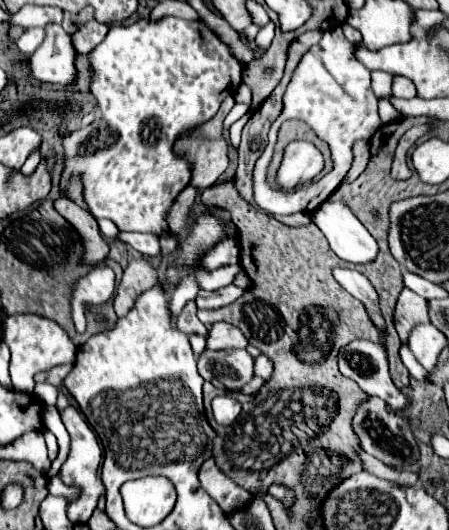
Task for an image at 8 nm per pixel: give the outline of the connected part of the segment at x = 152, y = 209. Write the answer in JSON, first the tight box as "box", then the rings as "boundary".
{"box":[60,17,242,235],"boundary":[[[164,17],[156,23],[152,21],[146,21],[146,19],[140,19],[138,23],[134,25],[110,25],[108,29],[108,35],[104,37],[102,43],[98,43],[90,53],[88,53],[88,61],[90,61],[90,71],[92,71],[92,77],[90,77],[90,91],[96,93],[96,101],[98,101],[98,107],[100,107],[100,117],[86,125],[86,127],[80,127],[76,131],[68,131],[62,135],[62,151],[64,151],[64,167],[62,167],[62,177],[60,177],[60,193],[66,195],[68,191],[68,183],[74,175],[80,177],[80,183],[82,183],[82,189],[84,189],[84,201],[86,201],[86,211],[94,217],[94,219],[110,219],[114,221],[114,225],[120,229],[120,231],[138,231],[138,233],[154,233],[154,235],[164,235],[164,233],[170,233],[170,227],[168,227],[168,211],[174,203],[174,199],[182,193],[182,189],[190,183],[190,169],[188,165],[176,157],[172,153],[172,143],[174,139],[190,129],[190,127],[196,127],[204,121],[208,121],[210,117],[216,115],[220,103],[226,99],[226,95],[230,95],[234,89],[232,87],[238,87],[240,83],[240,75],[242,75],[242,63],[232,57],[228,51],[226,51],[226,45],[220,43],[220,39],[208,29],[208,27],[198,27],[200,24],[198,21],[187,21],[176,17]]]}

